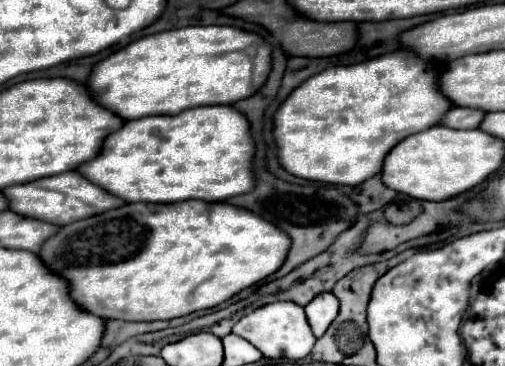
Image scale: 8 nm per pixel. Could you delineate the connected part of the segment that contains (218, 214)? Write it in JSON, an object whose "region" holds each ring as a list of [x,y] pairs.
{"region":[[[184,200],[172,204],[124,204],[116,210],[90,216],[68,226],[62,226],[40,250],[44,264],[70,282],[72,296],[88,312],[106,320],[172,320],[196,310],[214,308],[244,288],[258,284],[280,270],[288,258],[290,240],[284,230],[272,222],[232,206],[228,202]]]}

